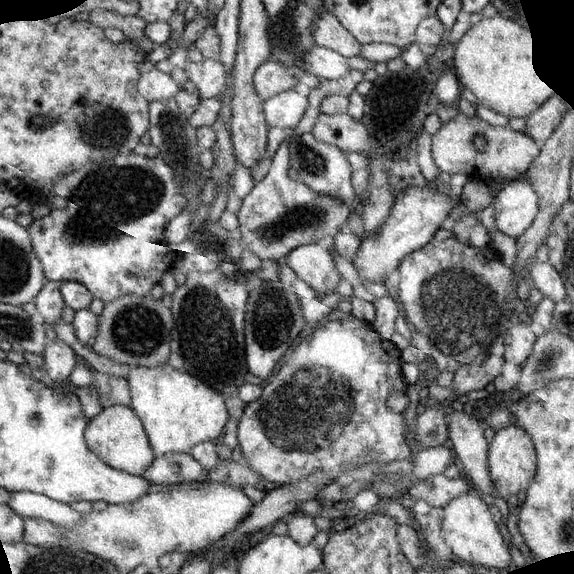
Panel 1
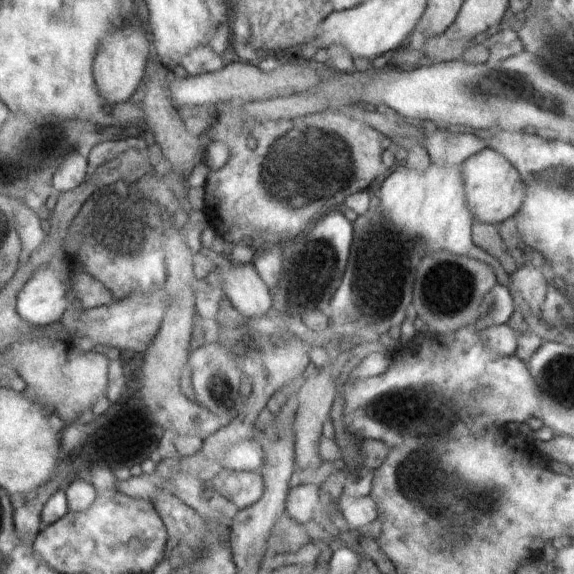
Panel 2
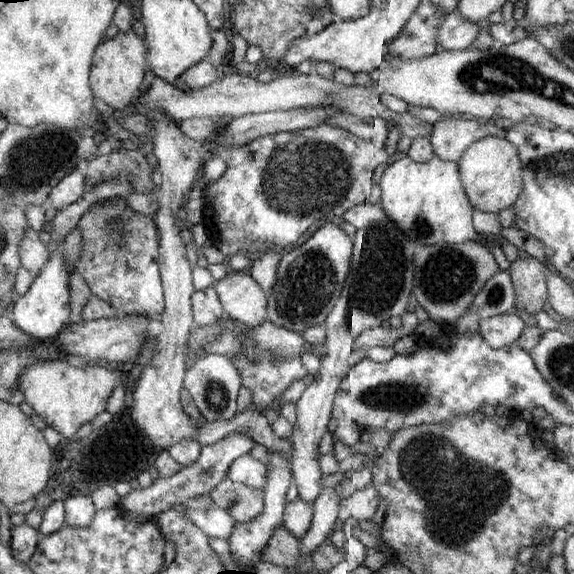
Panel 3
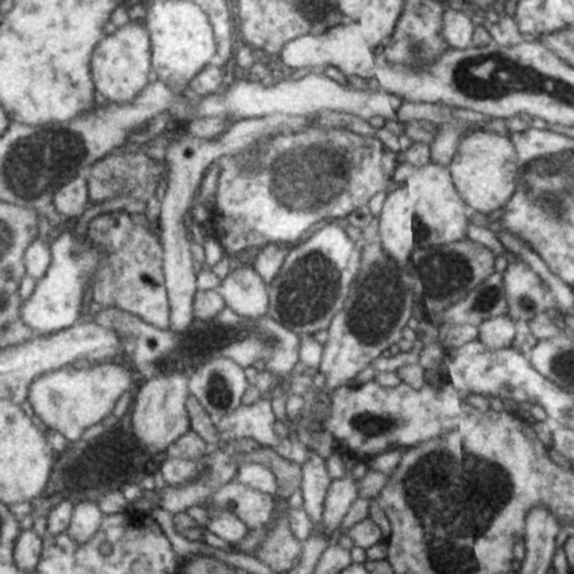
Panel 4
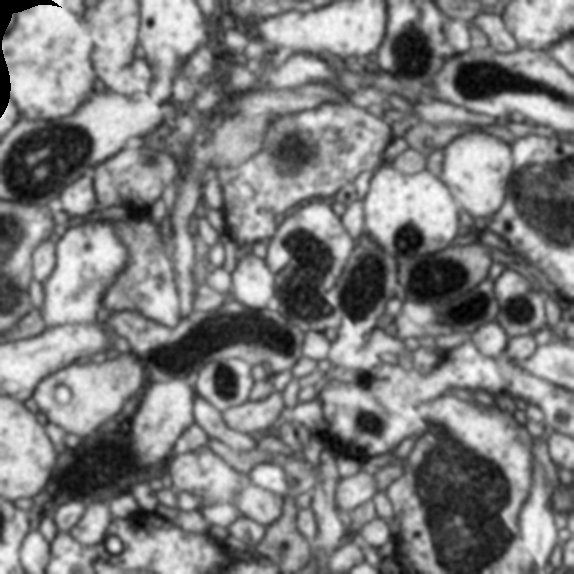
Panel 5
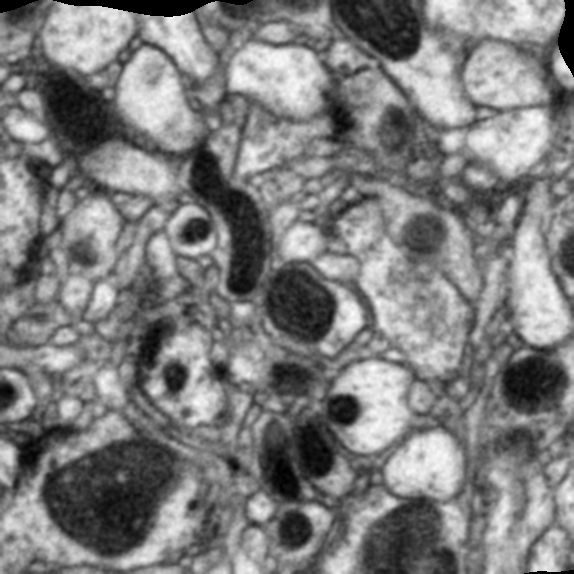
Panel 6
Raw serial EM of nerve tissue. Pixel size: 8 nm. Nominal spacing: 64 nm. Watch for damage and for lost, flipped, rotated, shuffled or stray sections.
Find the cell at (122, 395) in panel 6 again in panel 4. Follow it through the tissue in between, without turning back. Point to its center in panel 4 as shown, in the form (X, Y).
(344, 492)

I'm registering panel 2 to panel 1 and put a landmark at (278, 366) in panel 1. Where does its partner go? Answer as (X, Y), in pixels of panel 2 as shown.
(322, 219)

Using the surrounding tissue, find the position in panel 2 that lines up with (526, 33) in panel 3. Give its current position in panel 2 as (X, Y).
(524, 45)

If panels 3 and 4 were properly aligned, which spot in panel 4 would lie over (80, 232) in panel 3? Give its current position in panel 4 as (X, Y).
(85, 234)

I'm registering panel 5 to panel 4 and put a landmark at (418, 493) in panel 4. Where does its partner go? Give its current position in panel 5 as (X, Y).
(424, 489)

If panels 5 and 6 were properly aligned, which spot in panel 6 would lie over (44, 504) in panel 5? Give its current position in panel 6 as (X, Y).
(40, 74)

